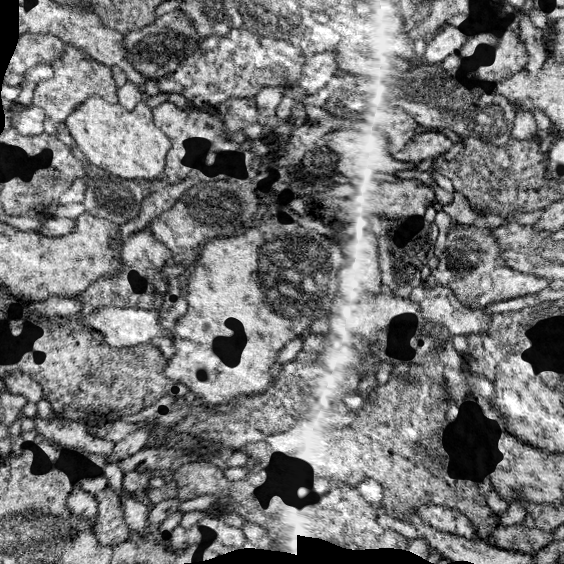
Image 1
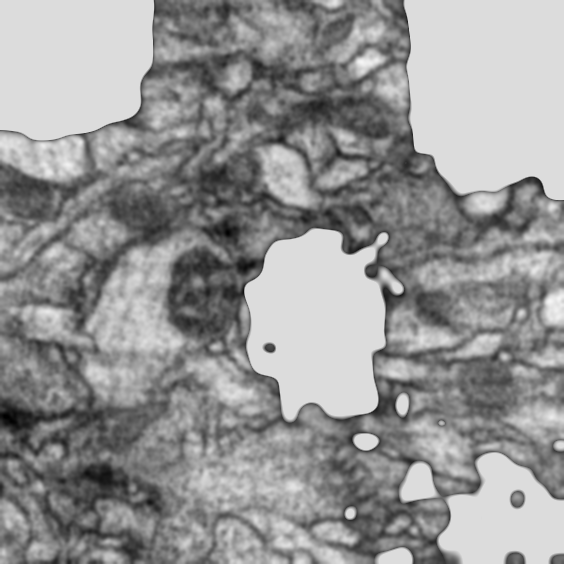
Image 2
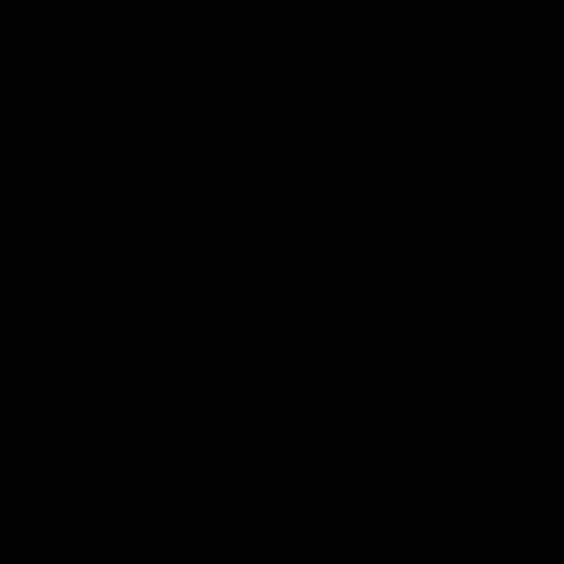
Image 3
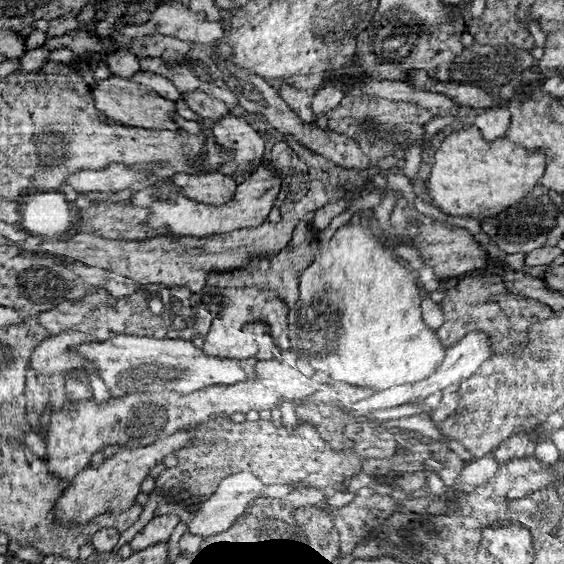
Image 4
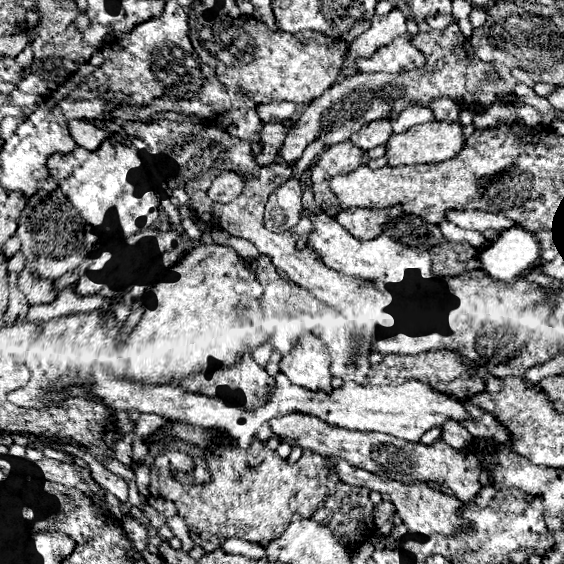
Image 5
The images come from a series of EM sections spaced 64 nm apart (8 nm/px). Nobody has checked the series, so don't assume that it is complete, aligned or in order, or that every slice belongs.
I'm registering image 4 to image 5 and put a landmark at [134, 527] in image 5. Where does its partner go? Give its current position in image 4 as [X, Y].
[415, 494]

